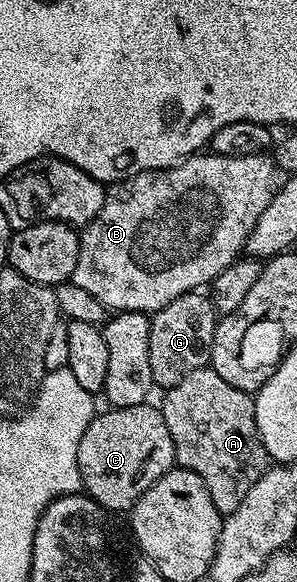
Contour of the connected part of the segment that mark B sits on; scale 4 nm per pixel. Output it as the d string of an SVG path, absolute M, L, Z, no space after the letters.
M202 151L179 161L171 169L153 169L132 175L109 186L104 207L81 230L80 255L72 284L96 295L110 311L127 313L159 313L172 299L209 286L210 282L245 250L248 235L264 207L274 198L276 166L266 153L243 153L240 157Z

